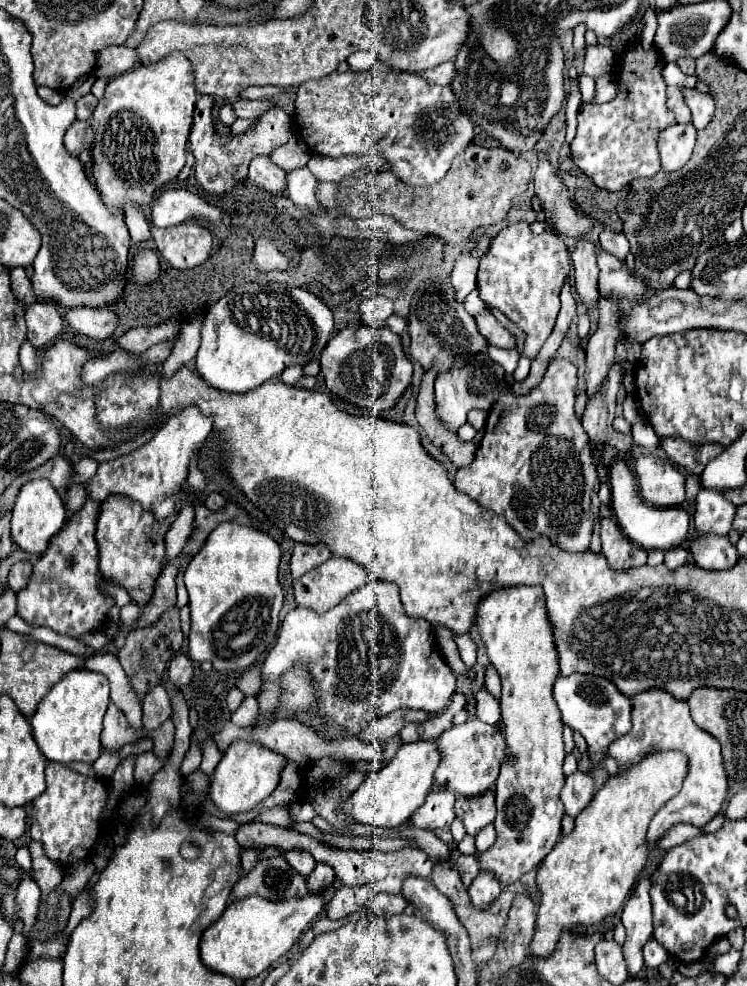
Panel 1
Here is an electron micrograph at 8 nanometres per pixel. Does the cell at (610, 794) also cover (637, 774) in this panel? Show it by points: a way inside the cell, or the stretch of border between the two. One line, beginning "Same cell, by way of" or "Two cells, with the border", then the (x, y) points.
Same cell, by way of (626, 787)

